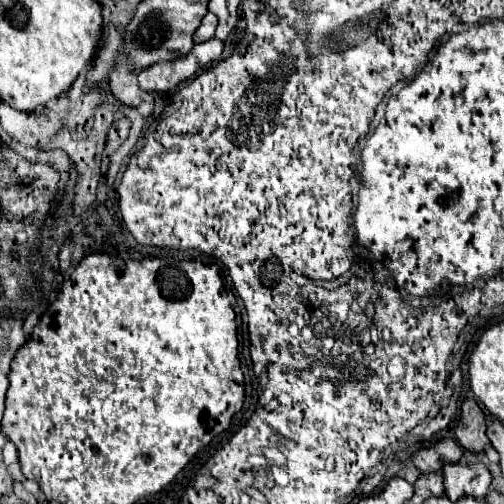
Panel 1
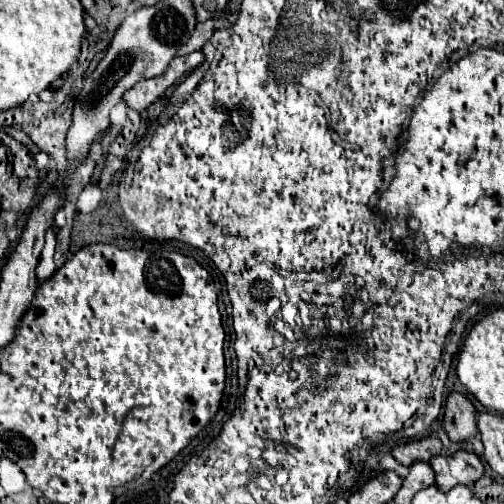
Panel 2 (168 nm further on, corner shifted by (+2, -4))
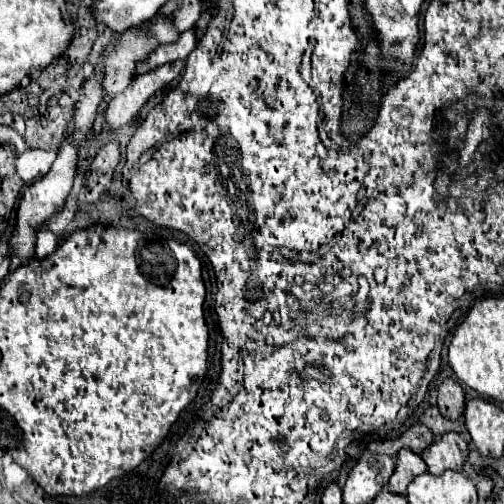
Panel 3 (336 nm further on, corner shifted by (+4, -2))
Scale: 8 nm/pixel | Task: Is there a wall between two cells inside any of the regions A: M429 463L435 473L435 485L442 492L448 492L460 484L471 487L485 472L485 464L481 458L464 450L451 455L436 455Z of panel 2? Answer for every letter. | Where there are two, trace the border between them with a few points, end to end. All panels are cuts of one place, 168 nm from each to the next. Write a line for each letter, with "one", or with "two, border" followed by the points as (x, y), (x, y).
A: one

